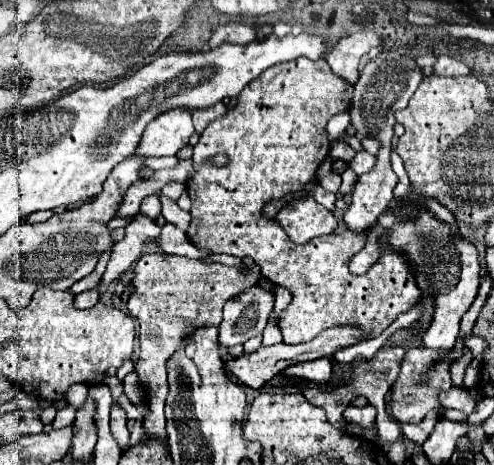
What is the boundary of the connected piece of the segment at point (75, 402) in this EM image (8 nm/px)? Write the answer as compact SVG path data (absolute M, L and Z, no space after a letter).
M73 384L71 388L69 388L69 392L67 392L67 402L73 406L73 408L81 408L83 406L83 402L85 402L85 398L87 398L87 384Z

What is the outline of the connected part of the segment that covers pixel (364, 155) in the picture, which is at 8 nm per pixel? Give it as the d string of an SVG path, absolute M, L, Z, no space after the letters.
M361 150L361 152L357 152L355 154L355 158L353 158L353 172L357 174L357 176L361 176L361 174L365 174L365 172L369 172L371 168L373 168L373 164L375 164L375 156L371 156L369 152L365 152L365 150Z

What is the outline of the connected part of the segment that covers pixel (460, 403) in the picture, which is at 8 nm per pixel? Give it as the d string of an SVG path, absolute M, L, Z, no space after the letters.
M453 386L449 392L441 392L439 398L441 398L441 404L443 404L445 408L461 410L461 412L467 414L467 416L469 416L471 412L475 412L475 406L477 406L477 402L471 398L469 390L457 388L457 386Z

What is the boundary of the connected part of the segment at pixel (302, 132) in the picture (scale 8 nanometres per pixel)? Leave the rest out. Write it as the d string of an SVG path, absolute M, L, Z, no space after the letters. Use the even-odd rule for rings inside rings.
M299 58L293 62L283 62L267 68L263 76L257 76L251 84L247 84L247 88L243 88L243 92L239 94L235 108L229 110L223 118L211 120L209 126L203 130L197 146L193 148L197 174L186 184L187 194L193 202L191 226L187 238L191 240L193 246L201 250L211 250L217 254L223 252L237 258L249 256L261 266L261 274L265 278L293 292L293 300L279 320L279 330L283 334L283 342L287 344L309 342L319 332L343 324L357 324L363 330L367 330L371 338L375 338L399 314L411 310L421 298L421 290L415 284L407 260L403 260L403 256L397 252L391 250L385 252L365 276L353 276L349 272L349 260L363 248L367 238L365 232L353 234L347 230L343 234L315 238L309 244L299 246L287 238L287 234L275 220L267 220L261 216L261 210L269 200L301 190L305 182L309 182L315 176L319 164L329 156L329 140L325 130L327 122L337 112L347 110L351 98L353 98L353 86L347 80L335 76L325 60L313 62L307 58ZM219 152L229 156L229 164L225 168L205 162L207 158Z

